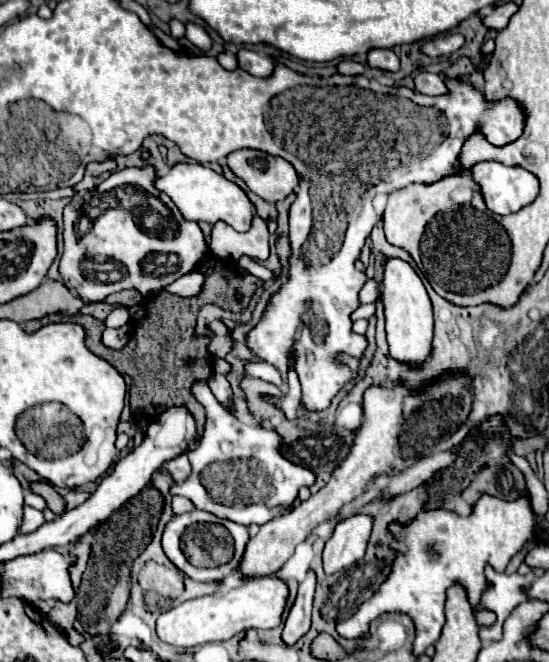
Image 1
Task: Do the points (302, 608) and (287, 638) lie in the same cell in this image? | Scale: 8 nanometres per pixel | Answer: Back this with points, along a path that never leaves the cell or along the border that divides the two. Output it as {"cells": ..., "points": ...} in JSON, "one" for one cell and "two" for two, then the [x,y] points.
{"cells":"one","points":[[293,622]]}

